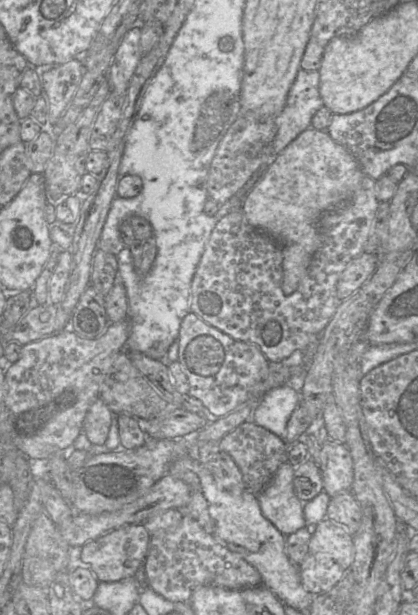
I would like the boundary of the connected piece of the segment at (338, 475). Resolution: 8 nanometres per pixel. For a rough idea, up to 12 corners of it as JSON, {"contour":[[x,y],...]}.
{"contour":[[322,444],[323,491],[351,491],[353,461],[345,444]]}

